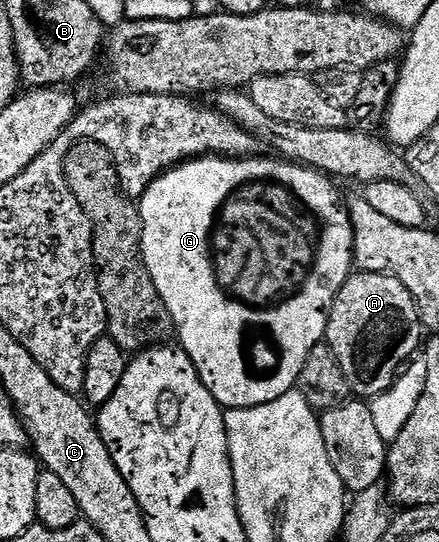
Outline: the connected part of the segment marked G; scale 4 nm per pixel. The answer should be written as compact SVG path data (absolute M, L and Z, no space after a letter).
M205 155L183 162L175 169L161 173L150 183L150 187L138 201L144 224L142 255L150 271L150 279L154 279L154 287L158 287L162 303L166 303L174 319L175 336L180 337L179 348L183 349L184 354L194 363L202 383L206 383L210 395L214 395L216 402L224 409L245 409L258 407L262 403L274 403L278 395L286 395L297 388L306 355L310 355L310 351L325 340L328 332L328 312L332 309L338 291L342 291L342 287L354 272L352 220L345 202L340 202L340 193L336 190L337 182L327 173L320 173L309 165L297 165L295 161L277 159L272 155L260 156L249 155L233 159Z

